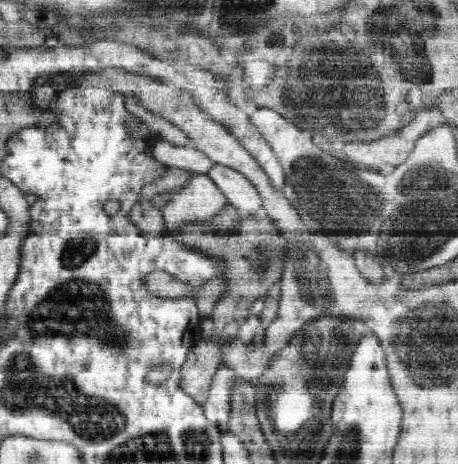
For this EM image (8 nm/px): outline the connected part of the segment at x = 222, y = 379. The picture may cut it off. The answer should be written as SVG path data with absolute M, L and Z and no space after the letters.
M222 365L218 368L210 386L207 401L203 403L204 414L220 432L229 430L231 411L231 388L236 385L235 370Z

